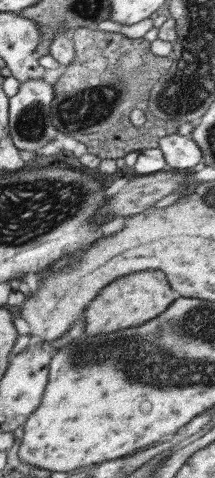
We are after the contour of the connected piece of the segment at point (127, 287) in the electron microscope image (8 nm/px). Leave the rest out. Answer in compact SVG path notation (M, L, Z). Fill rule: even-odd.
M141 271L122 276L107 284L84 308L84 333L94 336L116 332L122 328L138 326L158 316L169 304L179 297L169 286L164 274L159 271Z

